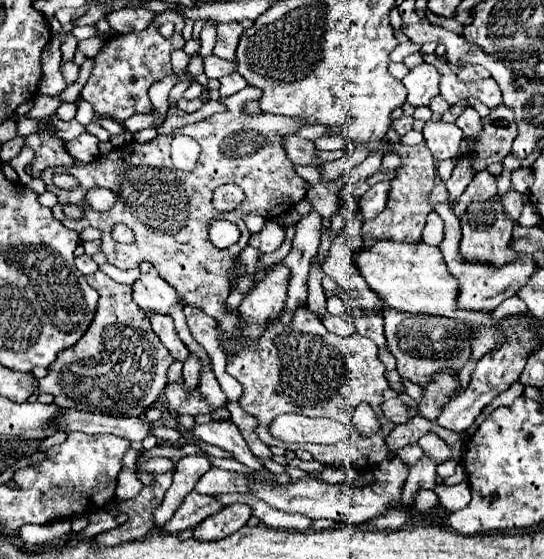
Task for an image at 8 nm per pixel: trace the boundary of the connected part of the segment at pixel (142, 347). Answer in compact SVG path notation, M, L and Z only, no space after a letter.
M102 271L88 275L86 281L100 293L96 317L76 345L58 353L56 361L48 367L48 375L38 381L38 387L42 393L54 395L54 403L62 409L78 409L78 411L104 413L114 417L140 417L160 397L162 389L166 387L168 381L166 371L174 363L174 359L152 331L148 311L142 311L132 301L132 289L128 285L120 285L112 281Z

